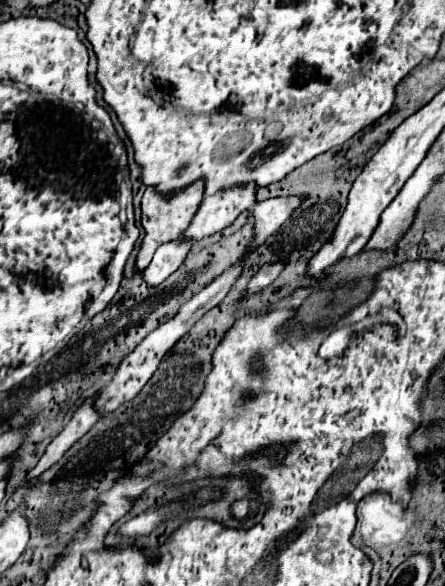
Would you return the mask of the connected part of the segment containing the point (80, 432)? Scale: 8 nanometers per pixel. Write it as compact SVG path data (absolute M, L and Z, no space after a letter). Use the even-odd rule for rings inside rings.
M96 397L86 399L86 401L76 409L76 413L72 415L70 423L68 423L68 425L62 429L62 433L48 445L48 449L46 449L46 453L42 455L42 459L38 461L38 465L28 473L26 483L32 481L32 479L38 479L46 469L50 469L54 463L58 463L58 459L62 459L62 455L64 455L78 439L82 439L82 437L90 431L90 427L98 421L98 415L96 415L96 411L94 411L94 407L92 407L94 401L96 401Z

